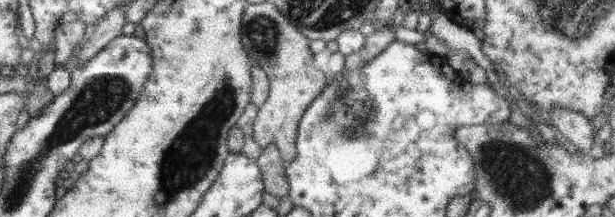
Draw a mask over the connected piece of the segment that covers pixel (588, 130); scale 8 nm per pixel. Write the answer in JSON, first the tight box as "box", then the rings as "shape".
{"box":[547,108,594,154],"shape":[[[557,108],[547,117],[549,123],[570,143],[580,154],[590,154],[594,145],[594,128],[591,121],[584,115],[563,108]]]}

